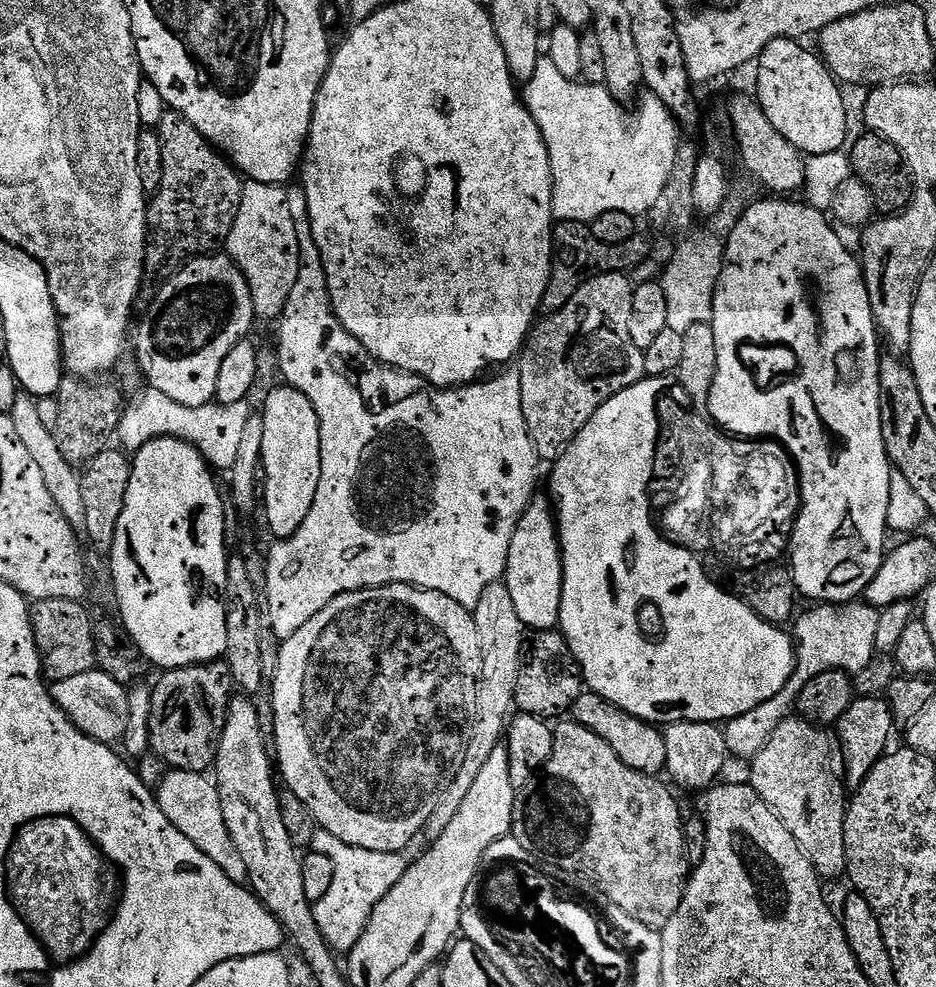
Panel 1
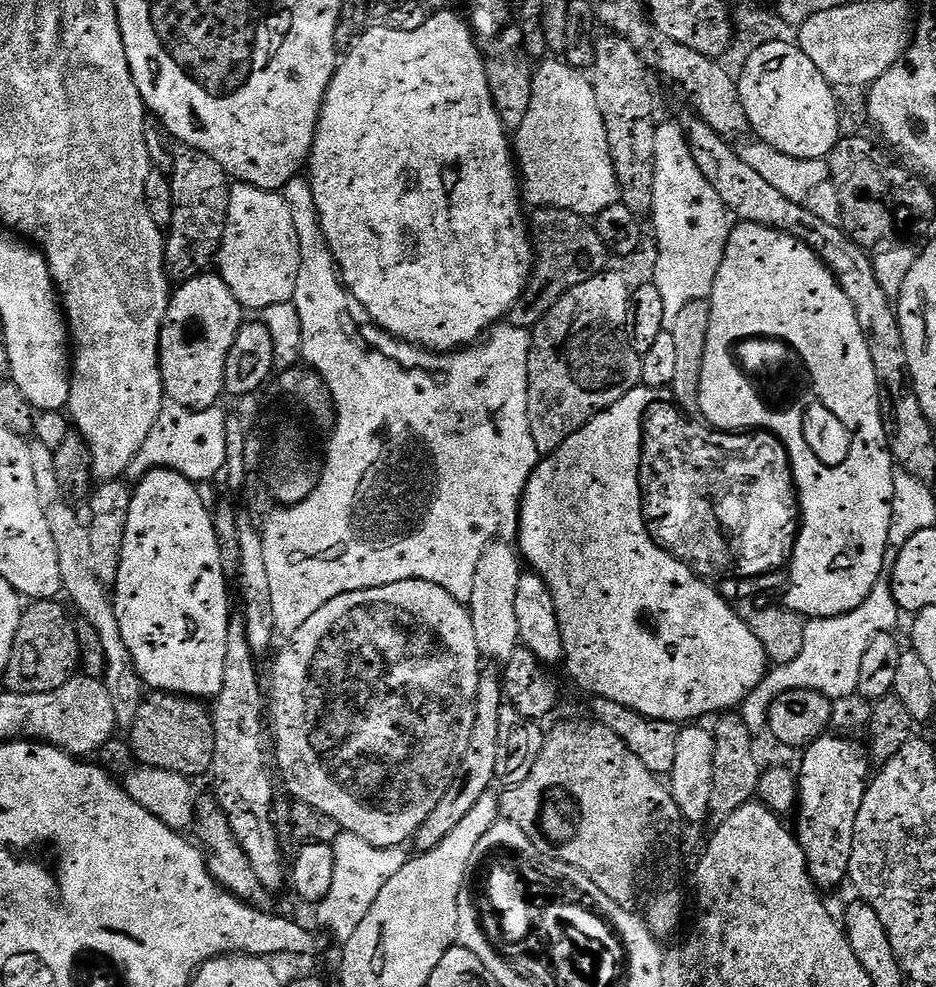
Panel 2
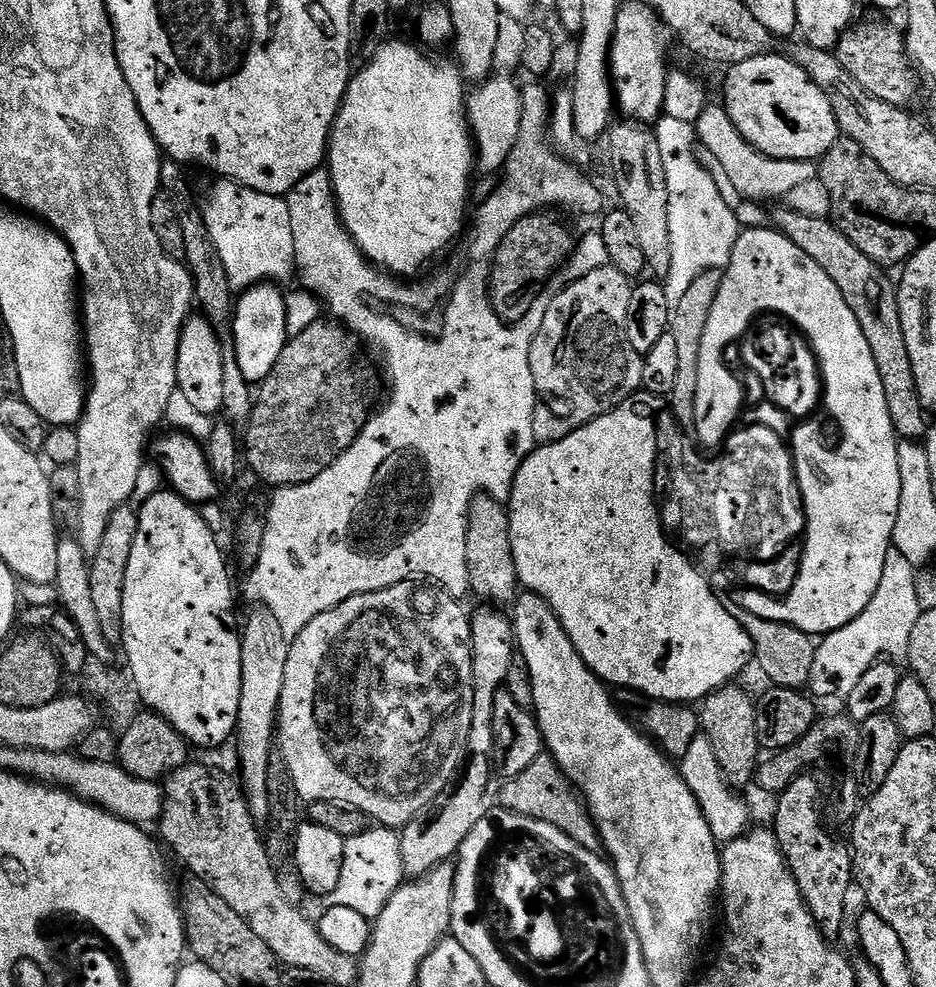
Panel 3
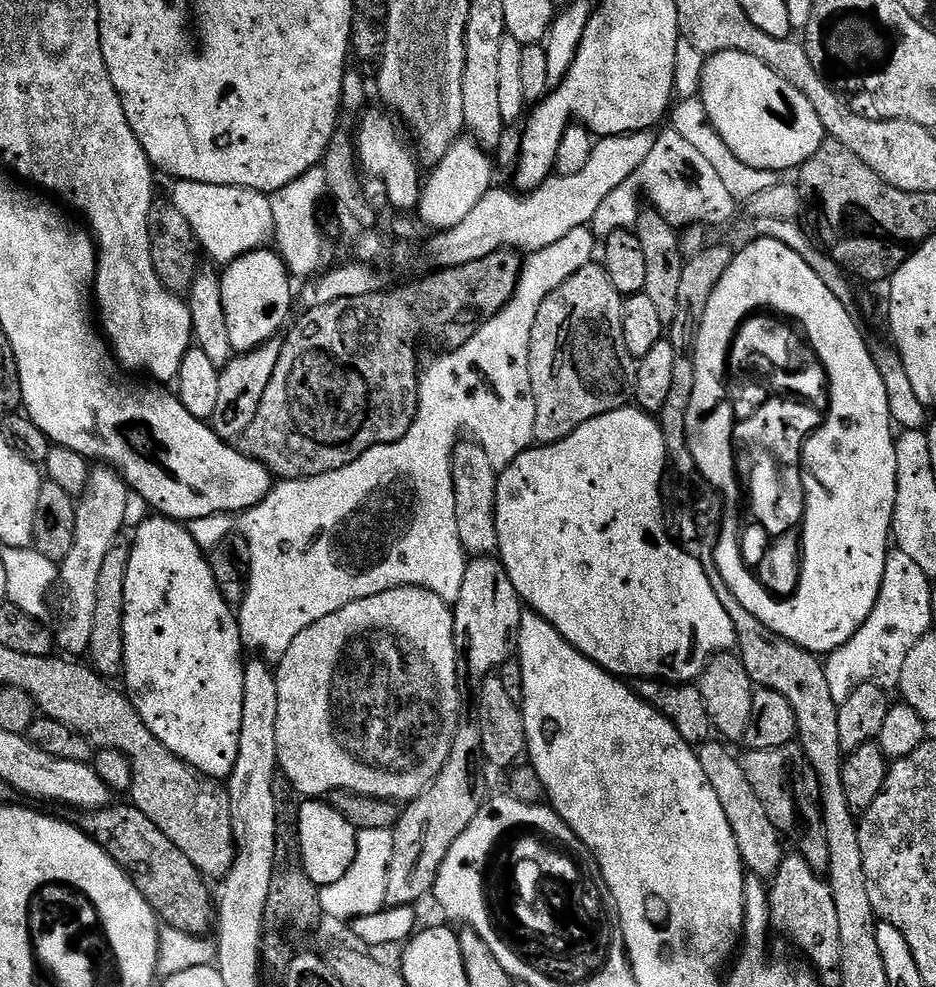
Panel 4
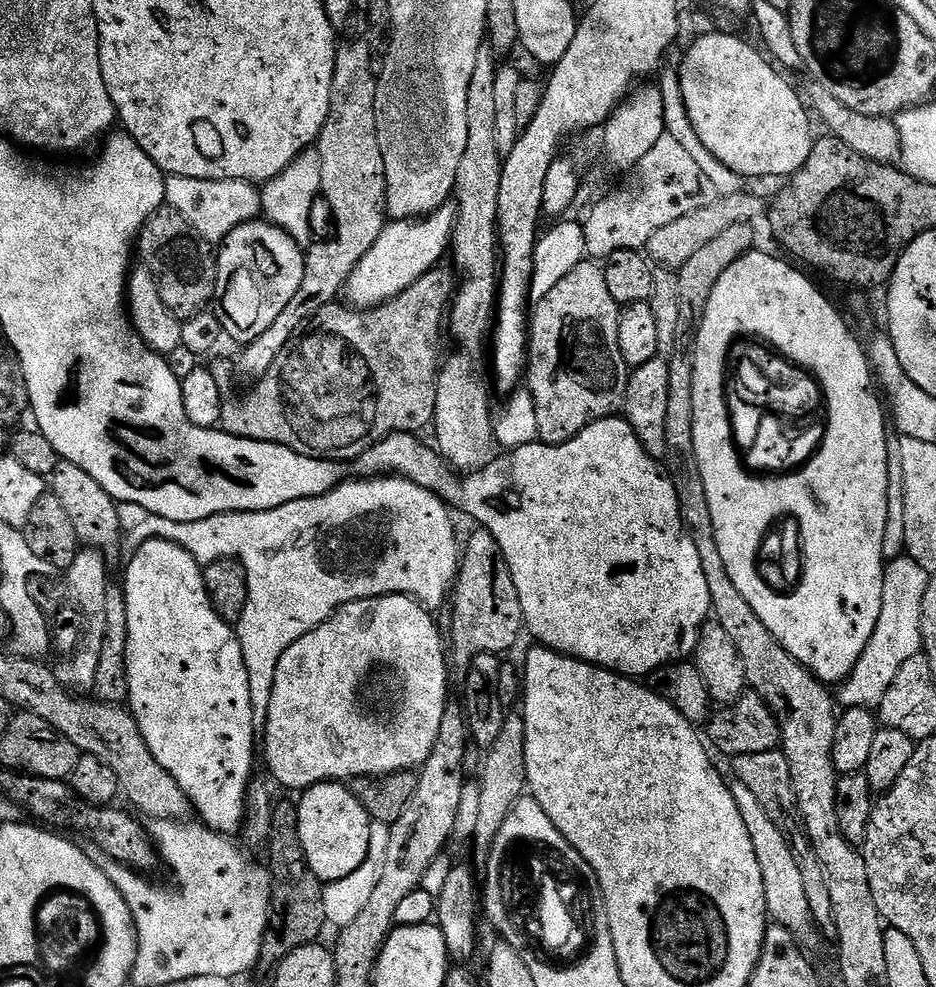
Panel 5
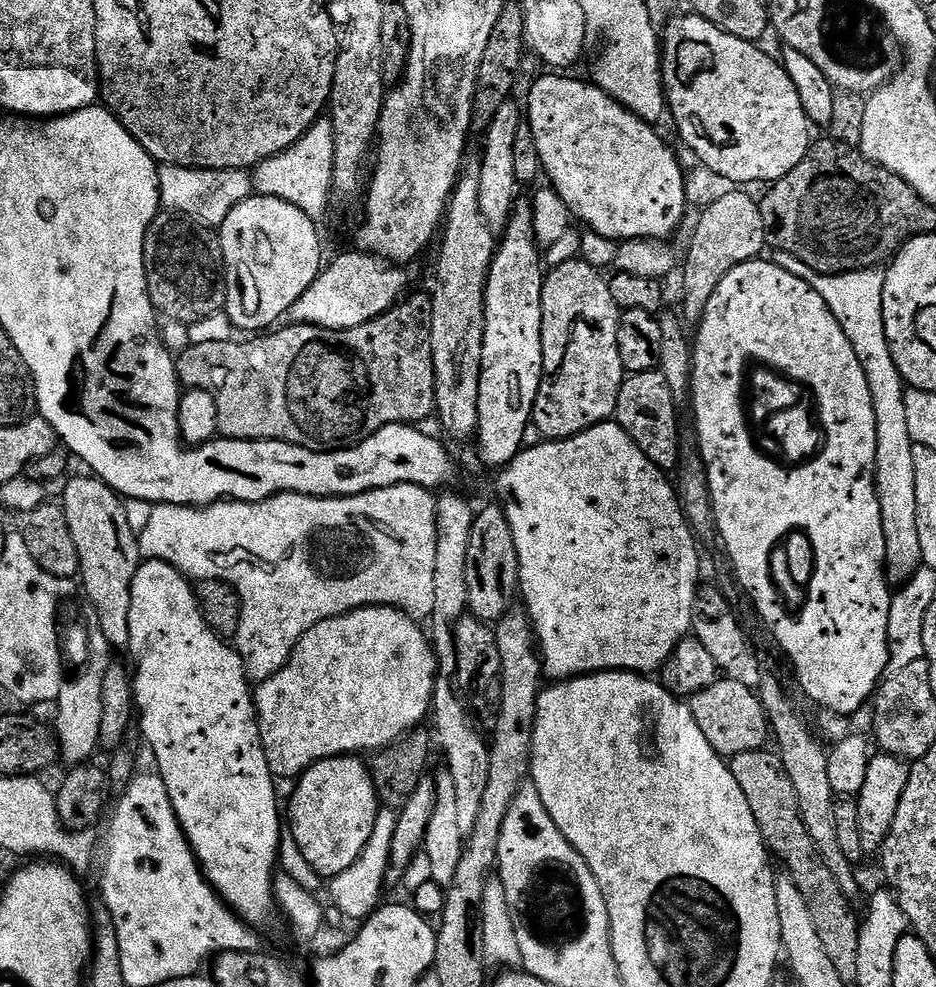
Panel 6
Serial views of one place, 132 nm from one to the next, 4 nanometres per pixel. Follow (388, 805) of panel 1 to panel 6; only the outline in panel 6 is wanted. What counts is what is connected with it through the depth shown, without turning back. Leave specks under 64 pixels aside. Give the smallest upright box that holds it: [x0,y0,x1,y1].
[254,608,438,778]

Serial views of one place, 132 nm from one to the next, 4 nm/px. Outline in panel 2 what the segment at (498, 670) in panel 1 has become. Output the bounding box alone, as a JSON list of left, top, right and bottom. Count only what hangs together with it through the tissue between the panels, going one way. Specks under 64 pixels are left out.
[466,542,522,662]

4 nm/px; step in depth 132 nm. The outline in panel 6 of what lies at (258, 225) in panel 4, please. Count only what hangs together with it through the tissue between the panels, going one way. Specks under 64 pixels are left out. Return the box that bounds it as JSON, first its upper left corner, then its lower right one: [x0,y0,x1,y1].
[160,164,253,230]

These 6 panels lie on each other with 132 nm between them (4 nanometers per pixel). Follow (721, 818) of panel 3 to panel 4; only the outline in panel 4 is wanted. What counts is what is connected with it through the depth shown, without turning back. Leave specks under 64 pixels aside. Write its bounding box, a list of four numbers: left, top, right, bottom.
[699,742,785,878]

